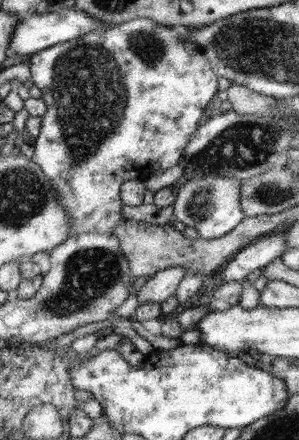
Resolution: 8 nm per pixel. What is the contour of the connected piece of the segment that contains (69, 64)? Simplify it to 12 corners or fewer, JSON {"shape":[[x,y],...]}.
{"shape":[[147,18],[34,53],[71,235],[176,166],[219,91]]}

